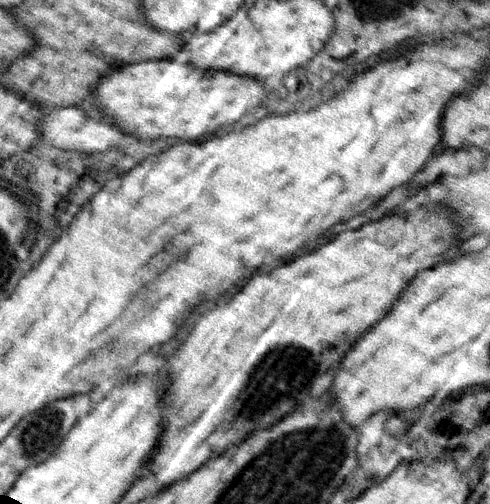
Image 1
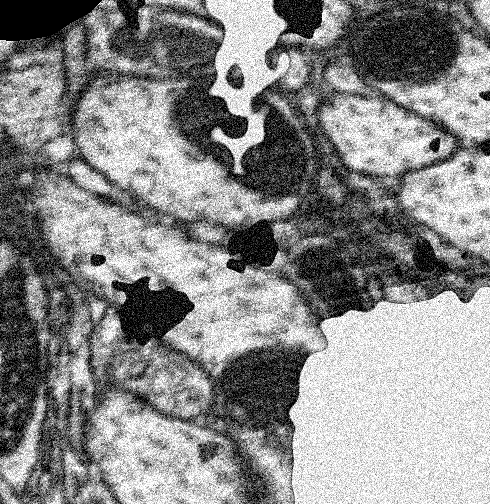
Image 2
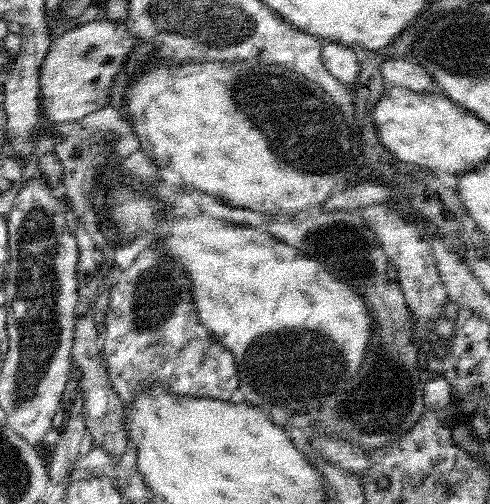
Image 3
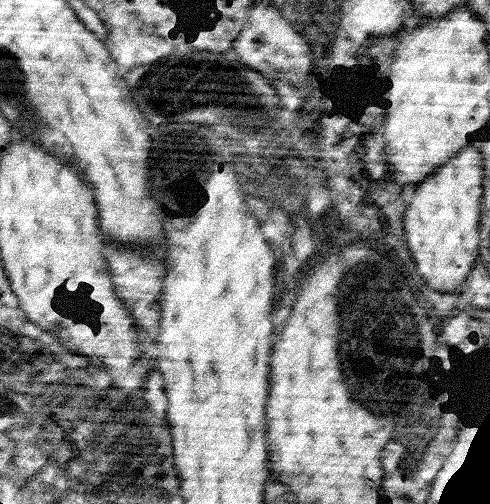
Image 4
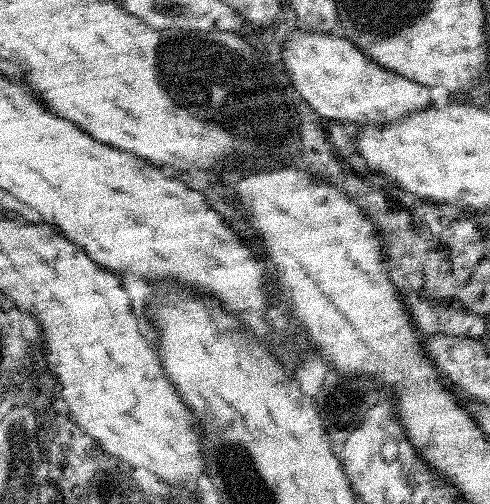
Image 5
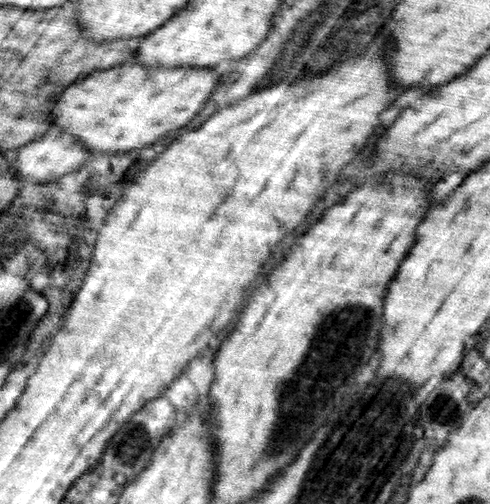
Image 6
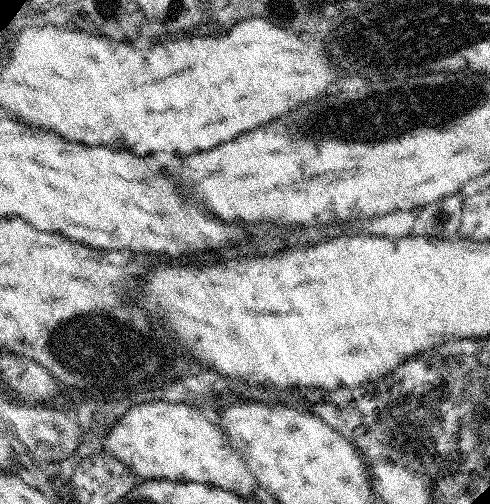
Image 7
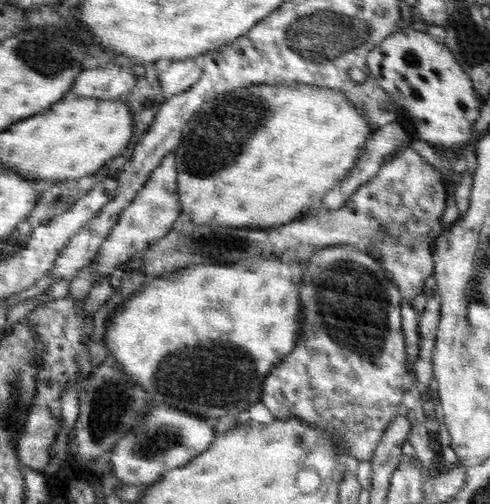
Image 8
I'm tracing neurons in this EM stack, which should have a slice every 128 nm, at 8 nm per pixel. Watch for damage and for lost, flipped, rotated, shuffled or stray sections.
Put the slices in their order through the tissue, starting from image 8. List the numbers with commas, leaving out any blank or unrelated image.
8, 3, 2, 4, 5, 7, 6, 1

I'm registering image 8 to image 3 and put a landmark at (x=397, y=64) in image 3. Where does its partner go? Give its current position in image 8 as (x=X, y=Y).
(x=136, y=62)

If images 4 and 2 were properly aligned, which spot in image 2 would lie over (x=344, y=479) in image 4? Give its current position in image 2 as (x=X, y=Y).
(x=84, y=82)

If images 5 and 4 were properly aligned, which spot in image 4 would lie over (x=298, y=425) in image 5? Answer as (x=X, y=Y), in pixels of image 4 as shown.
(x=124, y=117)

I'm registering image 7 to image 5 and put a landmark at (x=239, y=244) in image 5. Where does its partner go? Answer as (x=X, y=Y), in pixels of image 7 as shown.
(x=247, y=263)

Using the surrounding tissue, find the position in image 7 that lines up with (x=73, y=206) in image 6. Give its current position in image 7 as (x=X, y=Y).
(x=384, y=420)

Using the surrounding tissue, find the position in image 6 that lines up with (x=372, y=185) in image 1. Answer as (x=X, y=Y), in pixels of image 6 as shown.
(x=379, y=120)

